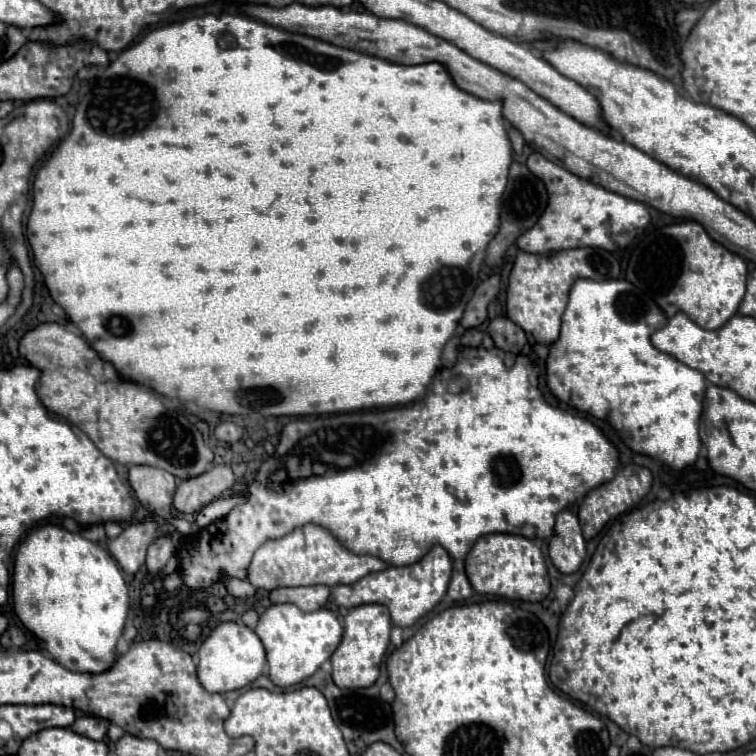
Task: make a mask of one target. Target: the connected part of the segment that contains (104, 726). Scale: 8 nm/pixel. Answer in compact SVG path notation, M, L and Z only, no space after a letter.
M82 715L74 721L72 729L80 735L86 735L86 737L94 739L94 741L100 741L100 739L104 739L104 735L108 731L108 721L92 717L92 715Z

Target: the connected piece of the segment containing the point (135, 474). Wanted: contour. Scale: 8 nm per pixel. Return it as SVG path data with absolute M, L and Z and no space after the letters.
M132 465L128 471L130 485L138 497L138 501L150 509L152 513L168 519L174 523L174 527L182 533L188 535L192 525L184 519L172 519L170 509L172 509L172 497L176 493L176 479L164 469L156 467L144 467L144 465Z

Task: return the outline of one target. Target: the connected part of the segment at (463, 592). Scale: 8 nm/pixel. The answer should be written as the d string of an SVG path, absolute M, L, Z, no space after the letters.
M456 561L454 571L452 571L452 579L448 585L448 597L452 601L464 601L470 595L472 595L472 587L470 587L468 577L464 573L464 565L462 565L462 561Z

